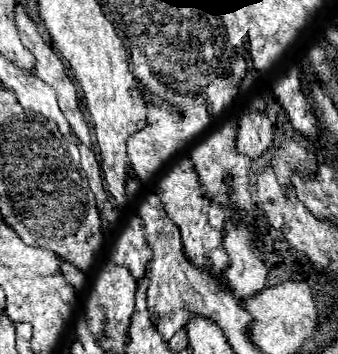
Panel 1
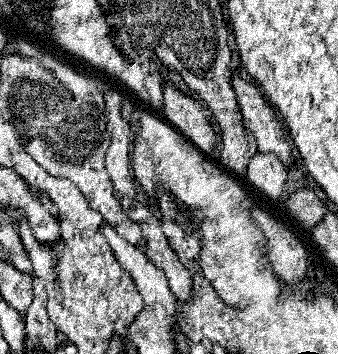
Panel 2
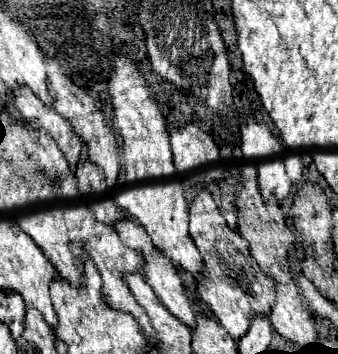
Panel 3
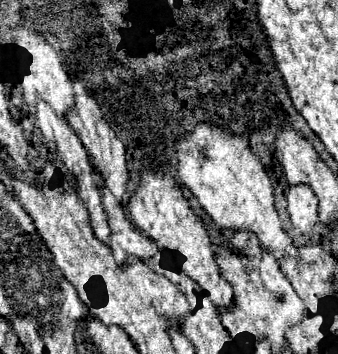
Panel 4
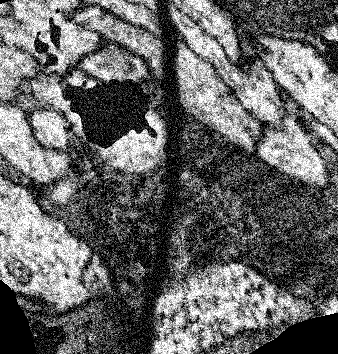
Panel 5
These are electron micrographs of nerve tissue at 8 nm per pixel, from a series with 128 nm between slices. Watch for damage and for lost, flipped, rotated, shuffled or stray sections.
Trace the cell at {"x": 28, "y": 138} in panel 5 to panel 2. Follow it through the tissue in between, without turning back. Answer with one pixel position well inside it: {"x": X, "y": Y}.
{"x": 257, "y": 117}

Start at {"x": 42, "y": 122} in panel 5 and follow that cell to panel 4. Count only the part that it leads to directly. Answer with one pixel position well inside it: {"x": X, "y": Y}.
{"x": 303, "y": 207}

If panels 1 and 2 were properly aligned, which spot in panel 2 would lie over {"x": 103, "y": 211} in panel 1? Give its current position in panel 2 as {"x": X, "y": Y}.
{"x": 116, "y": 145}

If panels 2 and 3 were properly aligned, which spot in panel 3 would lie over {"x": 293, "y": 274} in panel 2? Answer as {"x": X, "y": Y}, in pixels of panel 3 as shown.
{"x": 280, "y": 297}

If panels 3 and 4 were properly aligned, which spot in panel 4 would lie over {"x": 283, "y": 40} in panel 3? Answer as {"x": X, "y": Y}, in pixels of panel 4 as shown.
{"x": 282, "y": 9}

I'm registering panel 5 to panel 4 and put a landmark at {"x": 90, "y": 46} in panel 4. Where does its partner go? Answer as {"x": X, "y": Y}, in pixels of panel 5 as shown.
{"x": 280, "y": 224}

